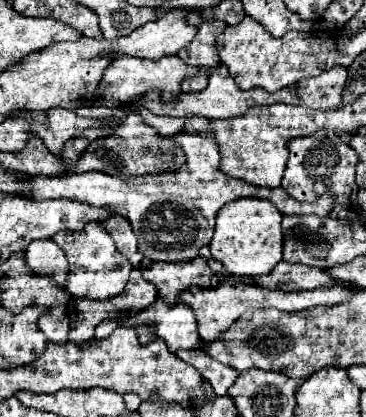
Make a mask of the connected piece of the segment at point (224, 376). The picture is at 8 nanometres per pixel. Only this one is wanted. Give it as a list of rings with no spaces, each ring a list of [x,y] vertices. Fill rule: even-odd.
[[[197,348],[197,350],[177,350],[175,354],[183,362],[191,364],[193,368],[197,368],[201,372],[201,376],[211,382],[211,386],[215,388],[217,396],[225,396],[229,392],[229,388],[239,378],[239,374],[237,374],[237,370],[233,366],[227,366],[227,364],[215,360],[211,354],[207,354],[201,348]]]

